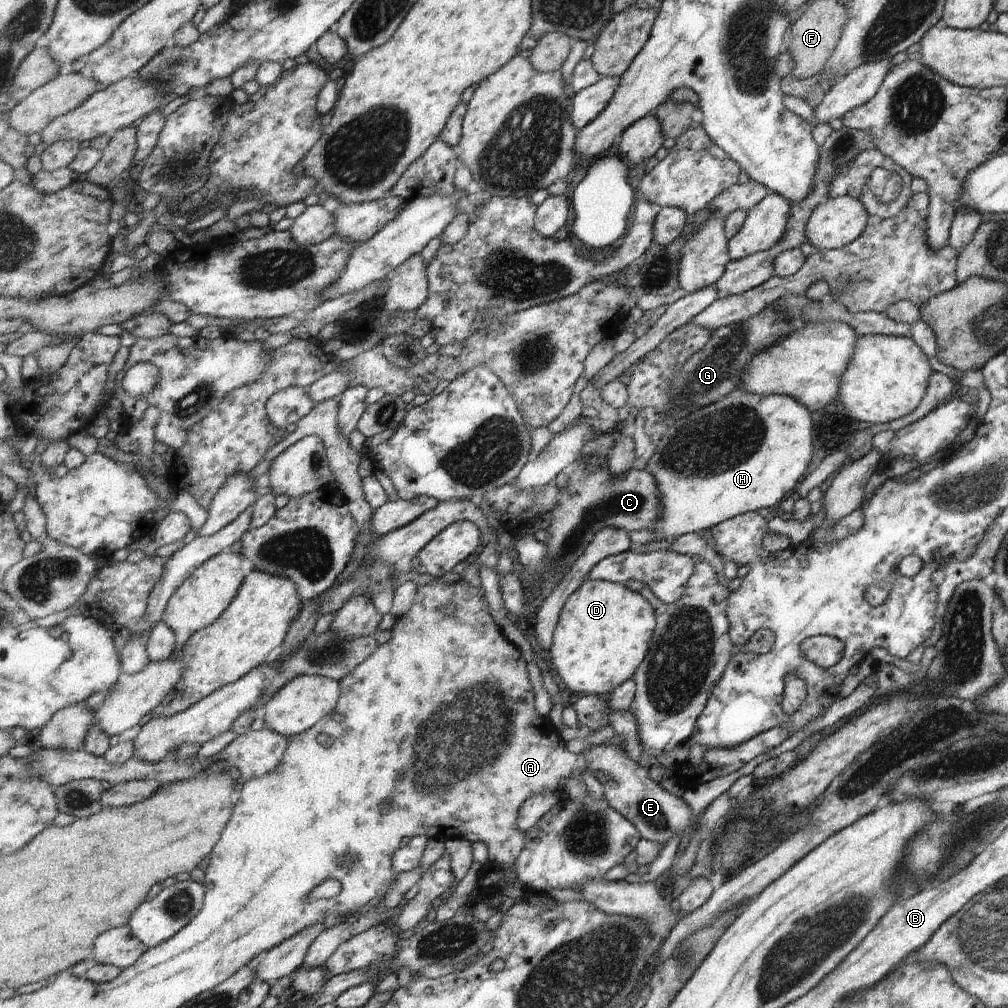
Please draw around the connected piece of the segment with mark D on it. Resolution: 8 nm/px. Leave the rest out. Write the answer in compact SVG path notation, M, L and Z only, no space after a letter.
M589 579L565 603L548 658L573 692L611 694L643 664L655 630L656 610L641 593L621 583Z

